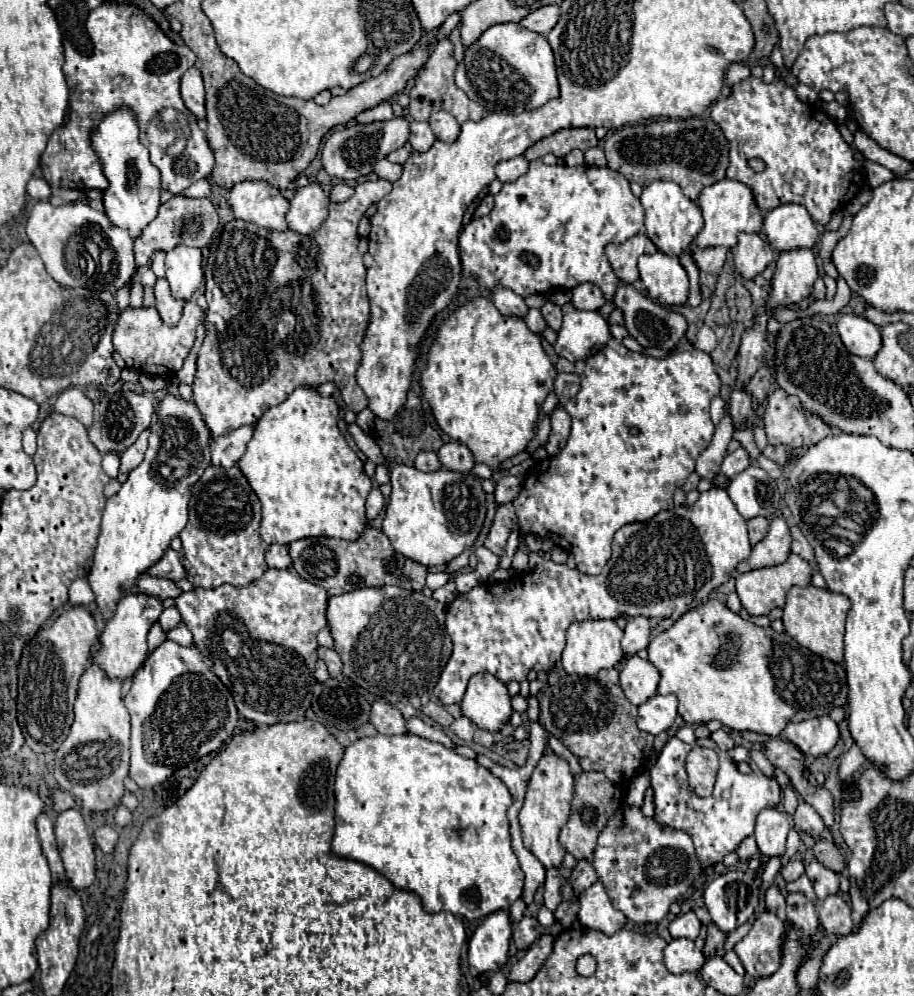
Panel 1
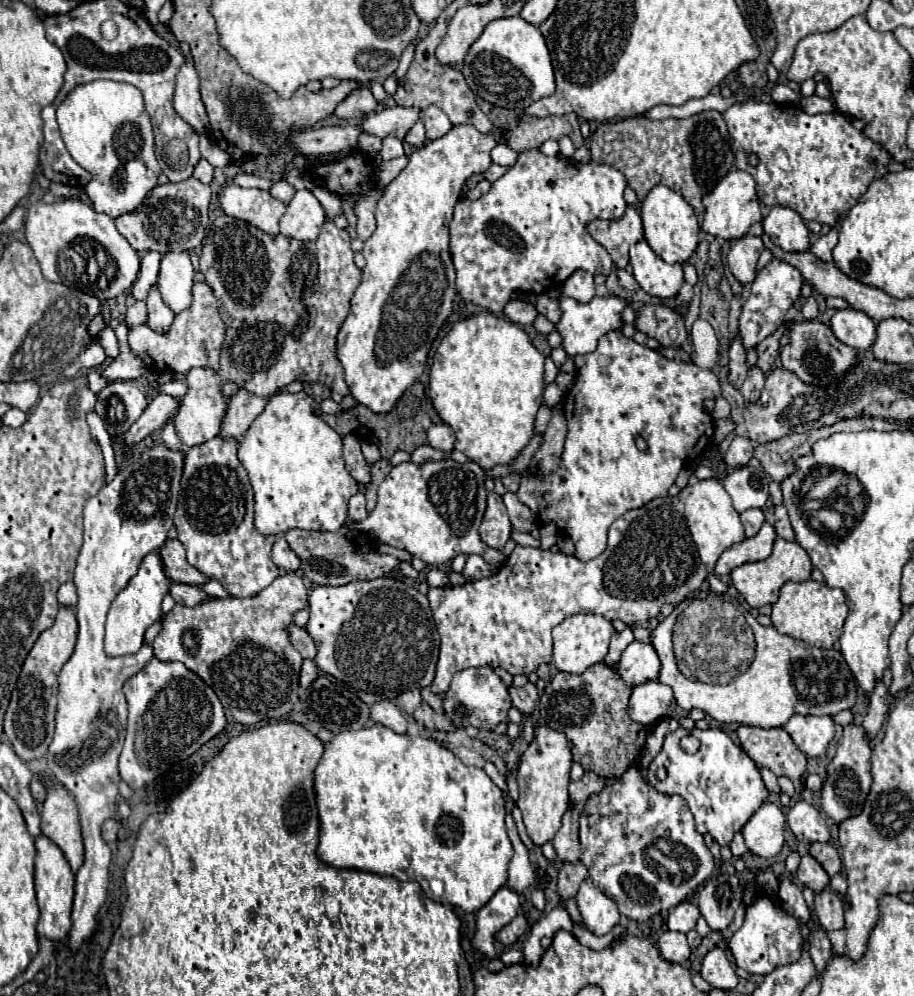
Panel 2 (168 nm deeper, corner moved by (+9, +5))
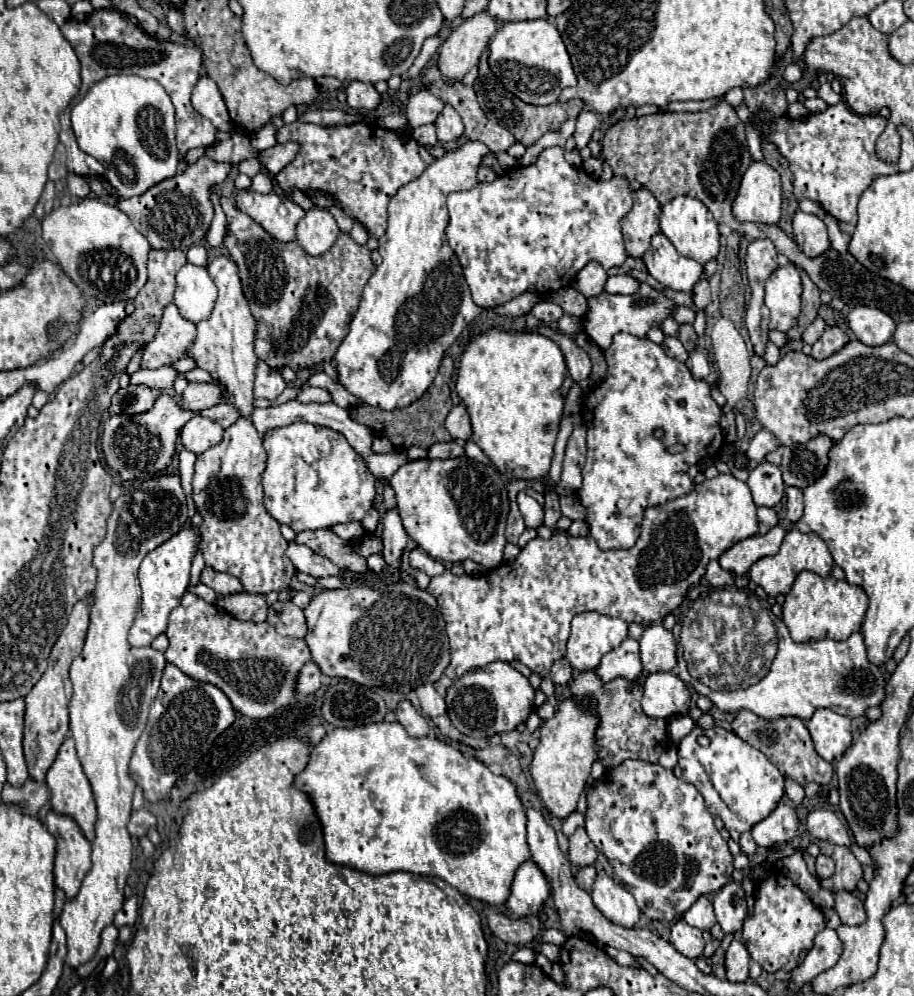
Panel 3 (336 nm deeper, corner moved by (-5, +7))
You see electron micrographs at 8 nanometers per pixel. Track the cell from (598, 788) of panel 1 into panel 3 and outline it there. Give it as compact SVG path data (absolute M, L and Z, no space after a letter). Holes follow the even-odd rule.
M579 827L569 837L569 859L579 867L595 865L597 851L595 851L595 845L591 845L591 839L587 837L587 831L583 827Z

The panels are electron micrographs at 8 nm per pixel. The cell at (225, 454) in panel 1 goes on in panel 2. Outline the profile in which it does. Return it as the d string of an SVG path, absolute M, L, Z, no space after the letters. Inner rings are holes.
M239 389L229 403L227 415L223 419L221 425L221 439L235 439L237 443L241 443L241 439L245 437L245 431L249 429L251 421L263 411L267 399L261 399L257 395L247 393L245 389Z

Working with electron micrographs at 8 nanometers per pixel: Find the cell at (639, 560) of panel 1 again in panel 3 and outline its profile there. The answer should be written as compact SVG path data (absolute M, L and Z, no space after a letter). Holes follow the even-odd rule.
M721 473L695 485L695 489L681 499L669 501L663 507L649 507L643 519L641 537L631 549L603 551L591 535L571 537L569 533L559 533L551 539L535 537L521 549L515 561L501 563L485 575L453 575L451 571L445 571L439 577L431 577L427 593L437 599L437 609L445 619L445 633L451 645L451 661L445 675L449 679L457 679L475 667L485 667L493 661L517 659L531 671L547 677L553 661L565 657L569 623L577 613L597 611L643 627L661 623L665 615L681 605L685 591L701 583L711 559L719 559L719 555L731 545L753 535L757 535L757 507L753 503L751 489L747 489L747 483L739 481L731 473Z

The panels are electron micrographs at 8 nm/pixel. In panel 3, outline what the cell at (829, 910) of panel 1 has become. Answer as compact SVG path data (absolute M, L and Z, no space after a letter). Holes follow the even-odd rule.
M847 891L835 893L835 911L839 913L839 917L845 925L861 925L867 919L863 901Z

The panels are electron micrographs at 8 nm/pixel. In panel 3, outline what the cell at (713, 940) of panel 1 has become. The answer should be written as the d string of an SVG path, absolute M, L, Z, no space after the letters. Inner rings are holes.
M725 935L725 939L721 941L719 949L715 951L715 955L711 957L711 967L713 967L713 973L719 977L719 979L725 979L725 951L729 947L729 943L733 941L733 935Z

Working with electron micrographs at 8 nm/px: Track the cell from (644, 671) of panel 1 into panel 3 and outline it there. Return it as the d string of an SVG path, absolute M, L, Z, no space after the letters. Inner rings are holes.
M651 625L641 637L641 663L649 673L671 671L677 665L675 639L663 625Z

